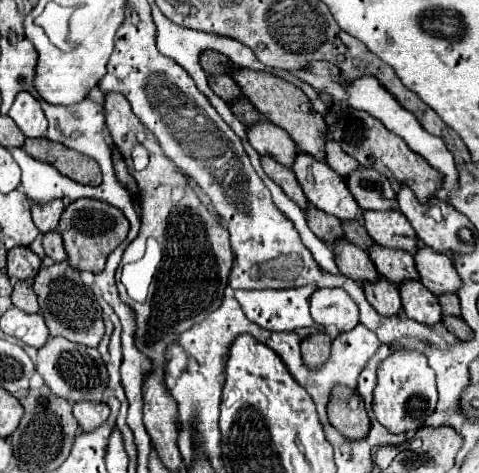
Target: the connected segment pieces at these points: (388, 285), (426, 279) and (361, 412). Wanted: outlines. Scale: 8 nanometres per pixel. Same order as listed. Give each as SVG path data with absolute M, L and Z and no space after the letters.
M381 278L377 282L365 282L363 290L365 290L369 304L381 316L397 316L403 310L399 288L393 282L389 282L385 278Z
M425 246L425 248L419 248L413 258L415 258L417 272L419 272L419 280L435 296L459 292L463 282L455 270L453 260L447 254L439 254Z
M345 386L335 388L329 408L327 408L329 422L349 440L363 440L363 436L367 436L367 432L371 430L371 424L369 424L369 416L363 402L355 410L349 408L349 398L353 394L355 392Z

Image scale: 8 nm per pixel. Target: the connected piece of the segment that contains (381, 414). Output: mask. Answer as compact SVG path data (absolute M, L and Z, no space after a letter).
M393 352L381 362L377 370L377 388L373 392L373 412L389 432L405 434L419 430L427 416L435 412L435 402L435 372L429 368L427 358L421 352Z

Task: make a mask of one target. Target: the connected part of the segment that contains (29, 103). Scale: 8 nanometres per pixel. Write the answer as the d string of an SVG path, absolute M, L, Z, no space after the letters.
M19 92L9 116L15 120L15 124L21 128L21 132L29 138L41 138L45 136L47 130L47 118L41 110L41 104L29 94L29 92Z

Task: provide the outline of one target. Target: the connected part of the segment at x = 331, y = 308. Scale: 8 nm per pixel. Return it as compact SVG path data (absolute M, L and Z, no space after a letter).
M319 288L319 290L315 290L311 294L311 318L321 328L335 326L339 332L347 332L347 330L351 330L351 328L357 326L357 322L359 322L359 310L357 310L355 302L347 296L345 290L341 290L341 288Z

